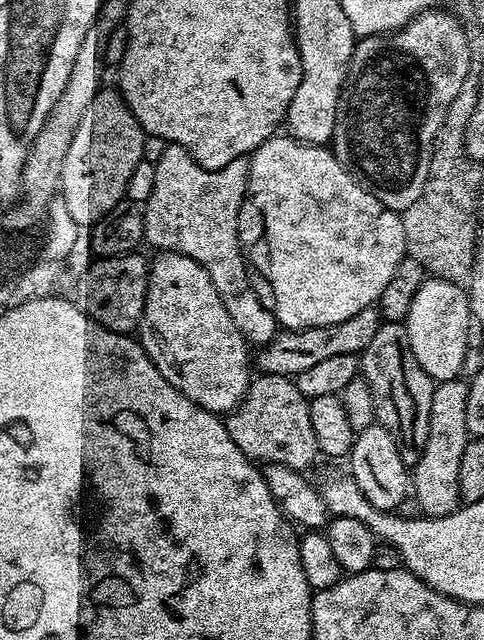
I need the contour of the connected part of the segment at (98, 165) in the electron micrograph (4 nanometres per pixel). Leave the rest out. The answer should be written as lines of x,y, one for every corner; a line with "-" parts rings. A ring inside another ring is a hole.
98,91
83,118
79,118
75,138
71,138
71,146
67,146
67,158
63,158
59,199
67,202
71,218
82,226
97,224
107,210
126,199
127,181
143,160
147,134
122,100
120,91
105,91

